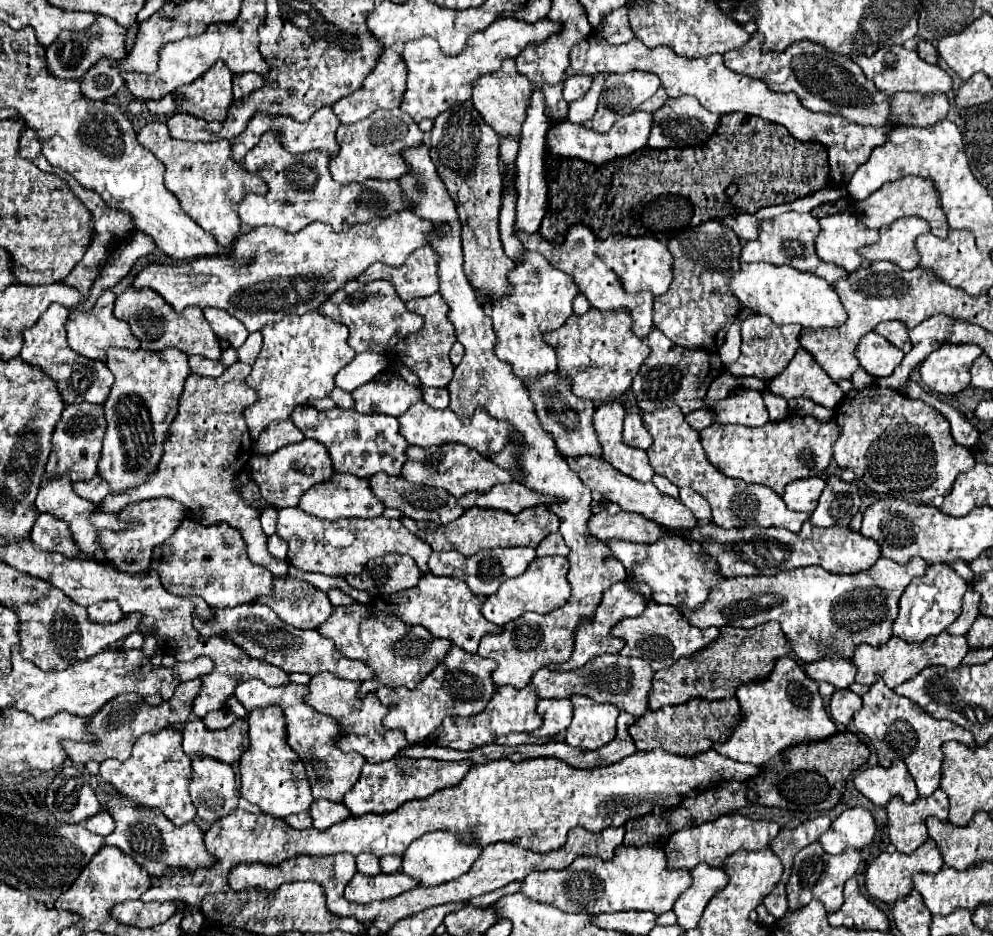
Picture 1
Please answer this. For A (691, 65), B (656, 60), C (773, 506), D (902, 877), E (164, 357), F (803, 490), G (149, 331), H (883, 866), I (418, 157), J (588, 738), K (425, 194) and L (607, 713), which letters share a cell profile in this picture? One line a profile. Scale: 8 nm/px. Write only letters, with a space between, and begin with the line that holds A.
A B
C
D H
E
F
G
I K
J L

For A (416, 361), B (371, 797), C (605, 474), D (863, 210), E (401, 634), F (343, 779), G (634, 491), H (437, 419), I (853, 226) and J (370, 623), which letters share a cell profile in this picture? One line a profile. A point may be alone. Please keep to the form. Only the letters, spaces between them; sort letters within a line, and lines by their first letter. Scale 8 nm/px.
A
B
C G
D
E J
F
H
I

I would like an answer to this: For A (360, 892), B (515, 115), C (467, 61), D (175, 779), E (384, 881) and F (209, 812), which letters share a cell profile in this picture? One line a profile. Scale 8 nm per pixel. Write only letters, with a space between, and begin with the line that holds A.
A E
B
C
D
F

